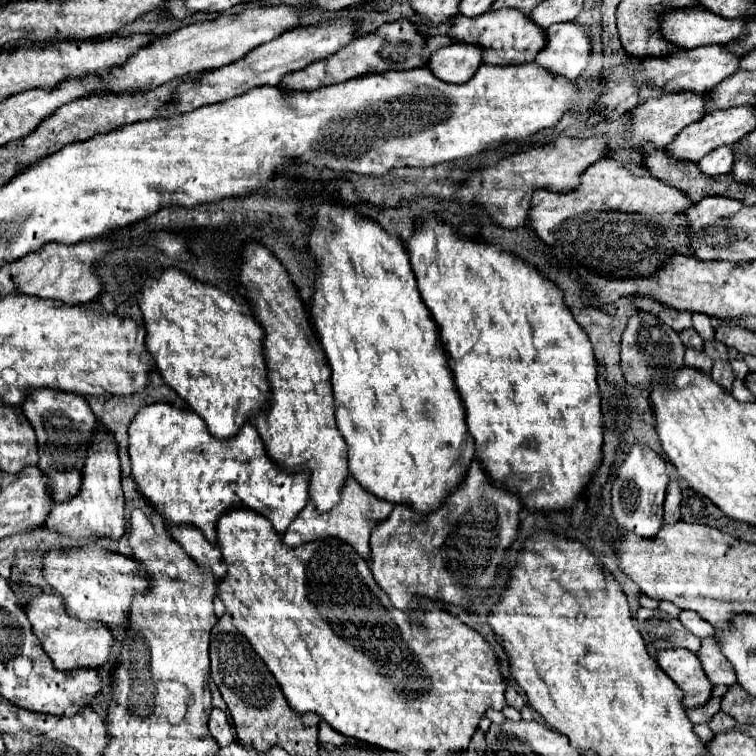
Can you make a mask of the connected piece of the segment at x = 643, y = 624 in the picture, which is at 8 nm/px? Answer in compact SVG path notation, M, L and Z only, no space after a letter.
M639 609L637 613L637 629L647 645L653 645L657 651L685 647L693 653L699 653L701 639L689 633L679 619L665 615L659 609Z

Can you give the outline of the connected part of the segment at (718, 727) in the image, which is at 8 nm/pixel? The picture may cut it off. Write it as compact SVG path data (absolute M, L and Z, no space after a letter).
M719 711L711 721L709 721L709 727L711 727L711 731L715 731L715 733L721 733L721 731L729 731L729 729L735 729L735 719L733 717L729 717L727 713L723 713L723 711Z

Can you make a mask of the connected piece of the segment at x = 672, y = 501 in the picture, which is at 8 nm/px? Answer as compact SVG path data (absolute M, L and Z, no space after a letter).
M671 479L665 497L665 523L675 523L677 519L681 519L679 503L681 503L681 485L675 479Z

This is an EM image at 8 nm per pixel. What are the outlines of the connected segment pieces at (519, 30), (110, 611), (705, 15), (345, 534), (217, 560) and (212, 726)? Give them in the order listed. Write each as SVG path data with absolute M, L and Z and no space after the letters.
M499 9L487 11L475 19L467 19L457 15L447 31L451 41L461 41L469 45L479 45L483 49L483 63L489 65L521 65L531 63L535 55L545 45L545 33L539 25L535 25L527 15L517 13L517 9Z
M99 545L91 549L51 551L45 555L45 581L63 597L71 617L81 621L97 621L109 627L127 627L133 595L149 587L149 573L137 567L133 559L109 553Z
M689 7L677 11L665 11L661 17L661 35L681 47L693 49L701 45L725 45L743 35L747 19L725 21L703 7Z
M353 477L347 479L343 491L341 491L341 501L337 507L333 507L329 513L319 515L313 507L313 503L307 503L307 507L293 519L293 523L289 525L287 533L283 535L283 543L289 547L297 547L303 543L311 543L317 539L325 539L325 537L335 537L341 539L343 543L351 545L363 559L369 559L369 535L371 529L381 523L381 519L389 517L389 513L393 511L393 503L389 501L381 501L375 495L367 493Z
M187 525L175 527L175 529L169 527L169 533L189 553L189 557L193 557L193 561L197 561L197 565L209 567L217 581L223 579L227 565L223 563L221 551L219 551L219 547L213 547L197 527L187 527Z
M221 709L211 711L211 715L209 715L209 731L215 737L215 741L219 743L219 747L225 747L225 745L235 741L233 725L231 725L229 717Z

